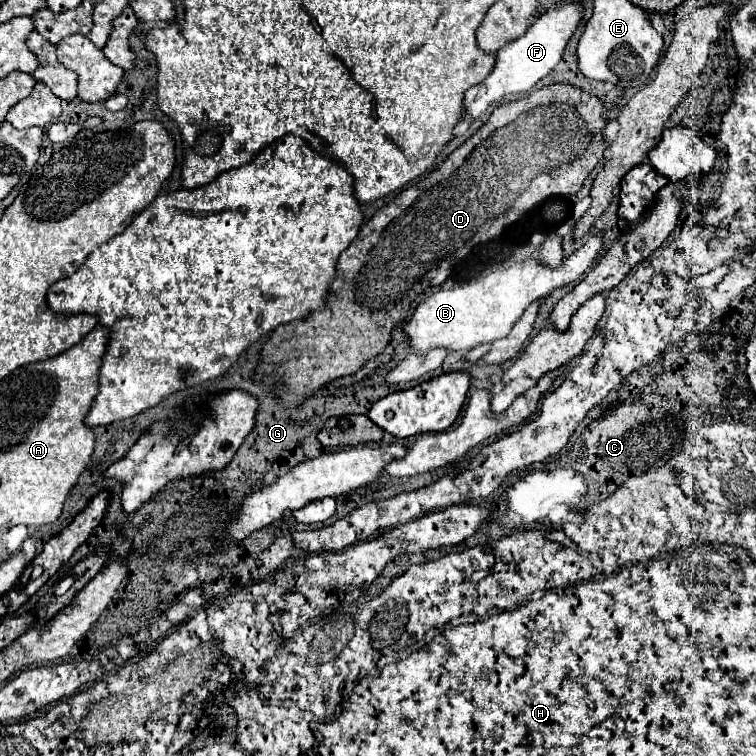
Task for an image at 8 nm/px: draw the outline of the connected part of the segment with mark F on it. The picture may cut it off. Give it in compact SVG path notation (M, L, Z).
M579 4L557 6L555 10L549 10L543 16L539 16L537 22L533 26L529 26L527 32L519 40L511 42L509 46L503 46L497 52L497 62L495 62L491 74L481 84L477 84L465 92L463 118L473 122L473 120L481 118L493 102L501 102L509 96L519 96L519 94L529 92L543 76L547 76L559 64L561 54L563 54L571 34L575 32L581 16L583 16L583 8Z

